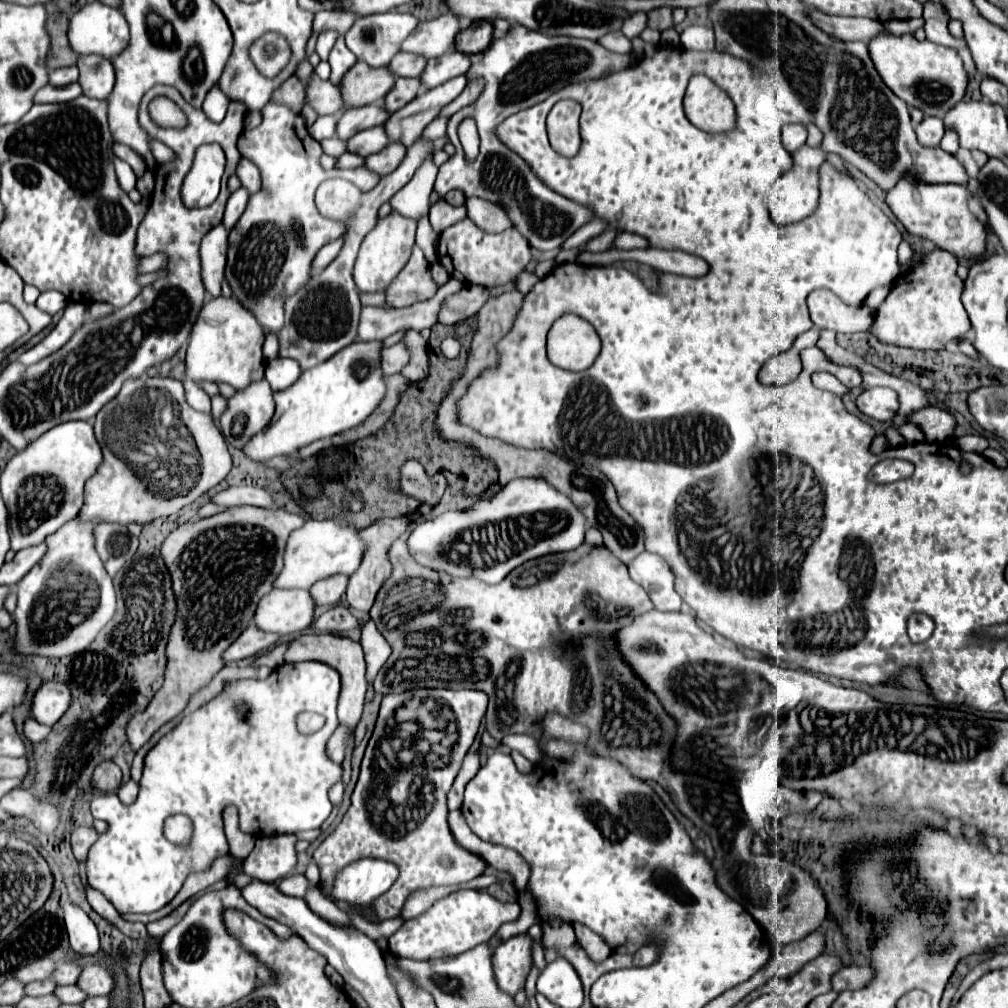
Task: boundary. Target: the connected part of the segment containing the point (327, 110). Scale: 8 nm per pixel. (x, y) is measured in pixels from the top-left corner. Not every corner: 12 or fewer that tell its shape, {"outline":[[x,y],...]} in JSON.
{"outline":[[315,72],[305,84],[305,100],[319,114],[343,110],[341,92]]}

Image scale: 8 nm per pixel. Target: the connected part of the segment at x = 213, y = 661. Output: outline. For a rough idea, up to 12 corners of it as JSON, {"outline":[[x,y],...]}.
{"outline":[[235,506],[161,544],[177,622],[139,750],[225,664],[303,524]]}

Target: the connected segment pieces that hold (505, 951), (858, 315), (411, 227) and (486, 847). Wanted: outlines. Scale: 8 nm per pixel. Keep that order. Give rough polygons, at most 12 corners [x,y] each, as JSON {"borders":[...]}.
{"borders":[[[509,938],[493,954],[493,974],[509,996],[523,990],[533,942]],[[829,290],[811,292],[813,324],[833,332],[865,332],[869,306],[845,306]],[[399,212],[365,236],[353,278],[381,292],[407,264],[417,222]],[[459,842],[497,870],[511,872],[519,892],[529,864],[519,852],[491,842]]]}

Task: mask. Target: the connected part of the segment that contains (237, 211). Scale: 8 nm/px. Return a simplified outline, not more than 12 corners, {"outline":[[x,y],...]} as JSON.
{"outline":[[239,188],[229,196],[223,226],[231,230],[247,206],[249,192]]}

